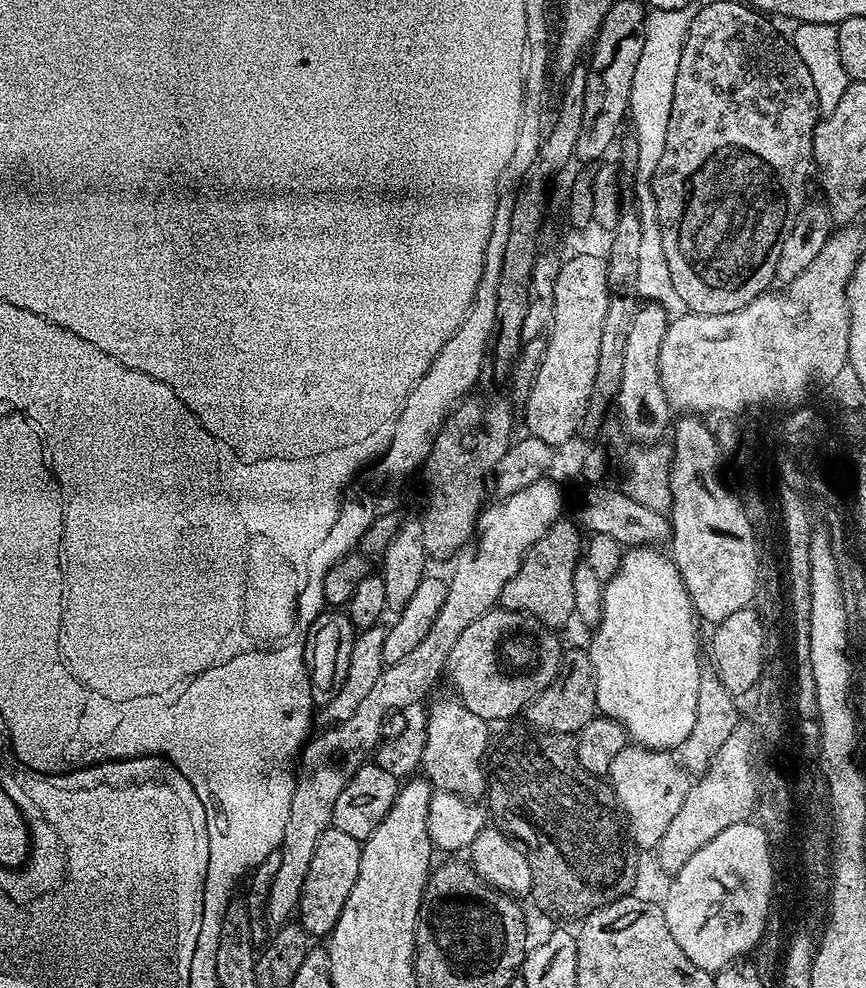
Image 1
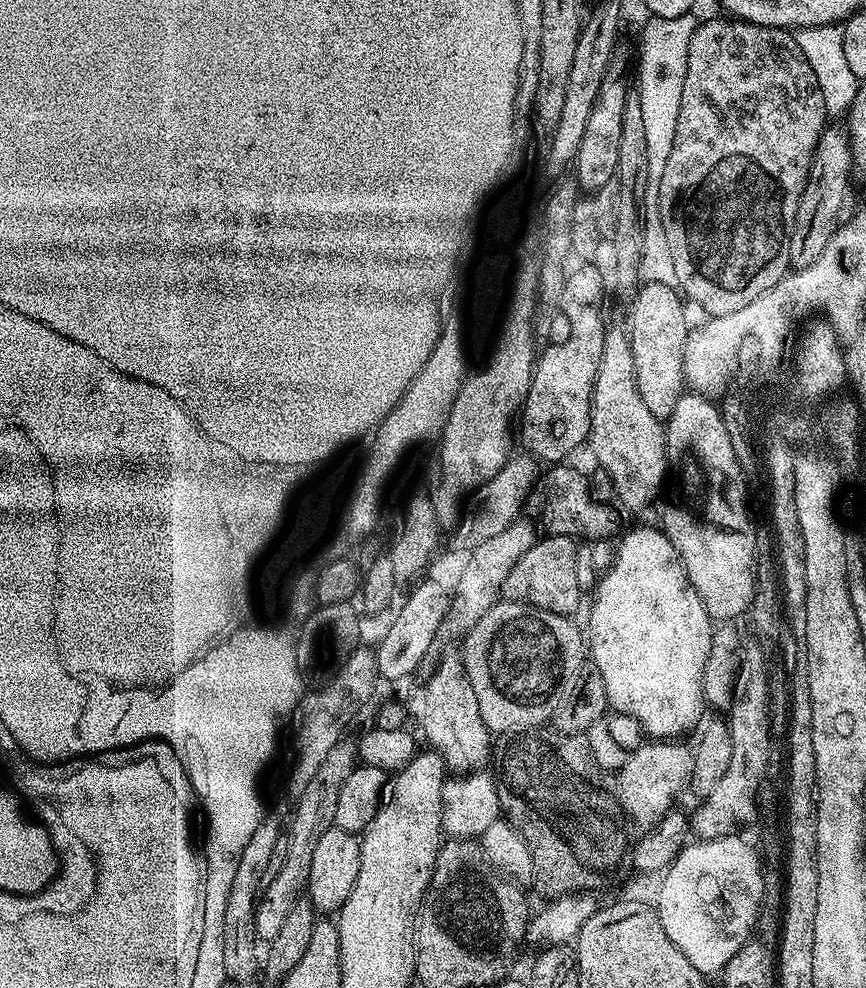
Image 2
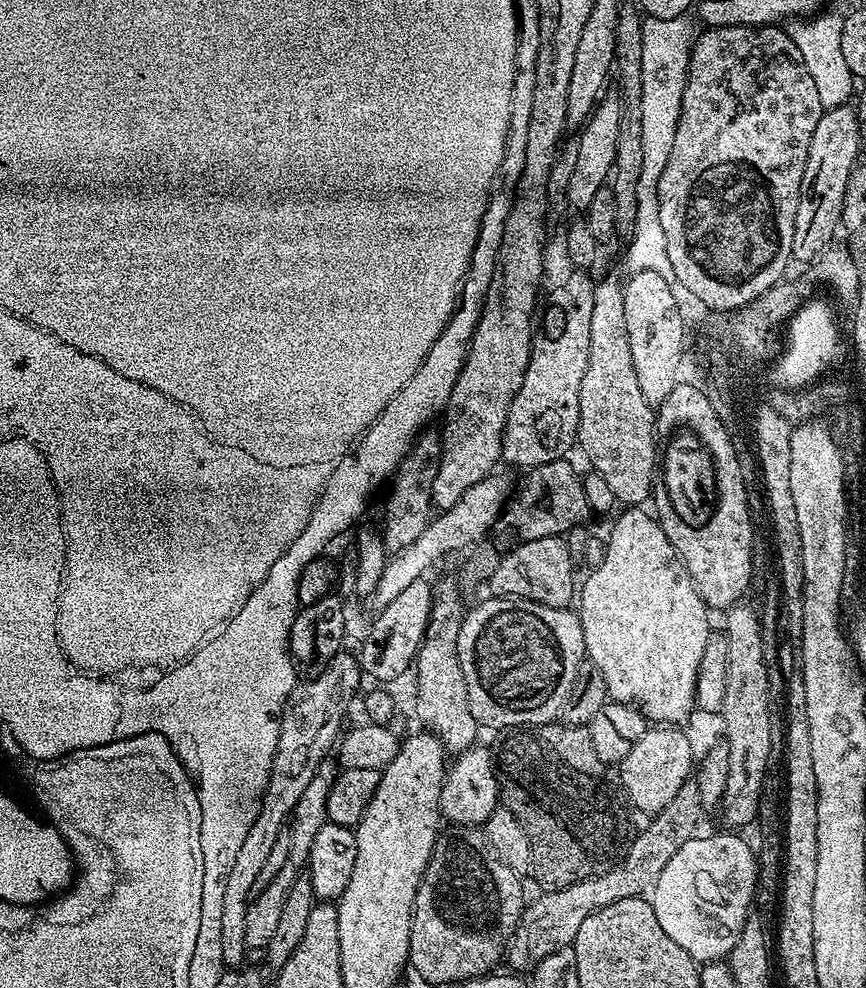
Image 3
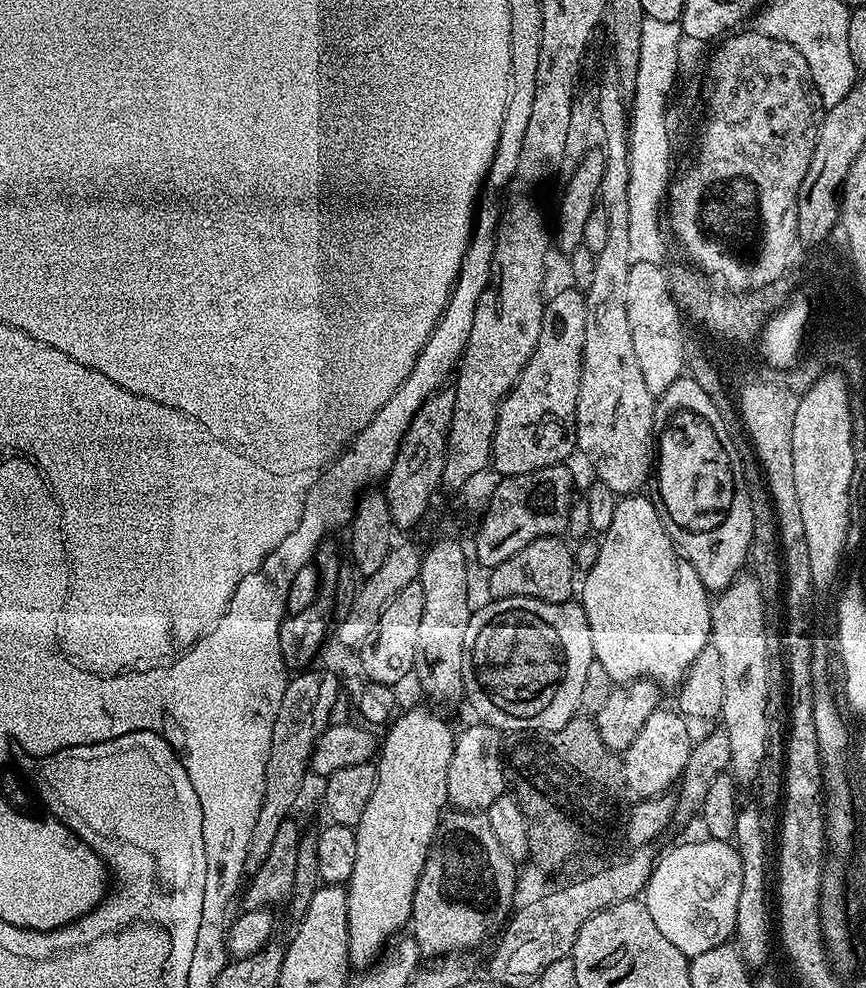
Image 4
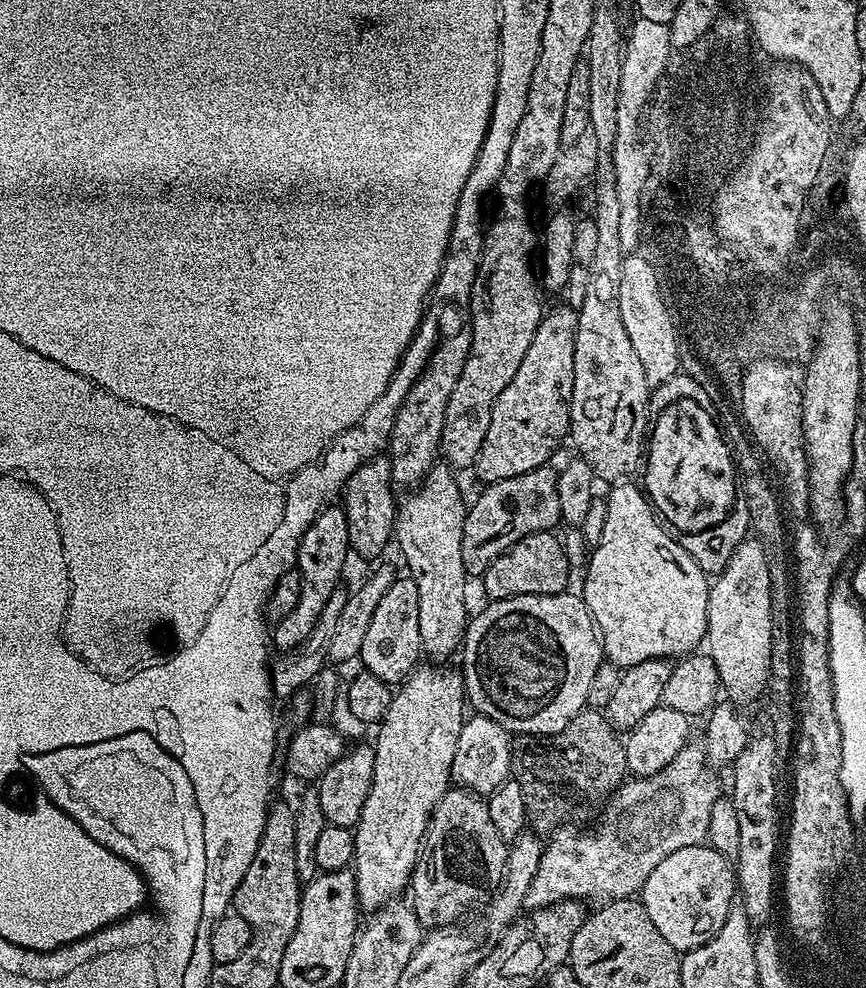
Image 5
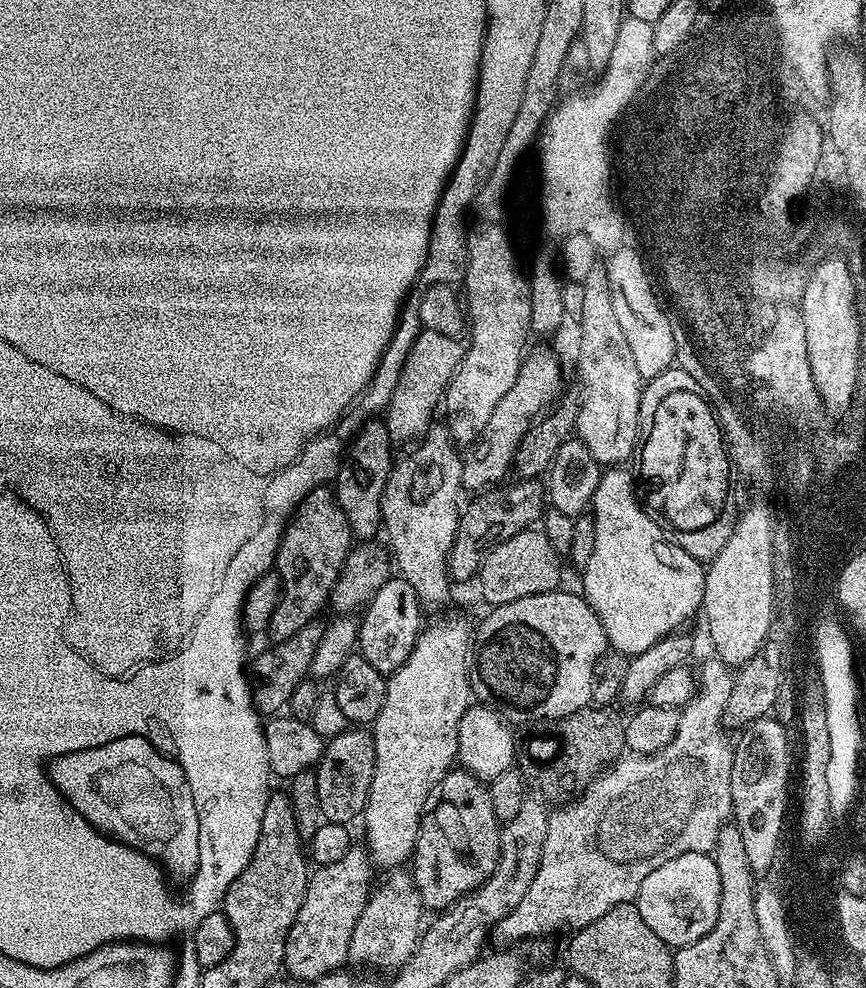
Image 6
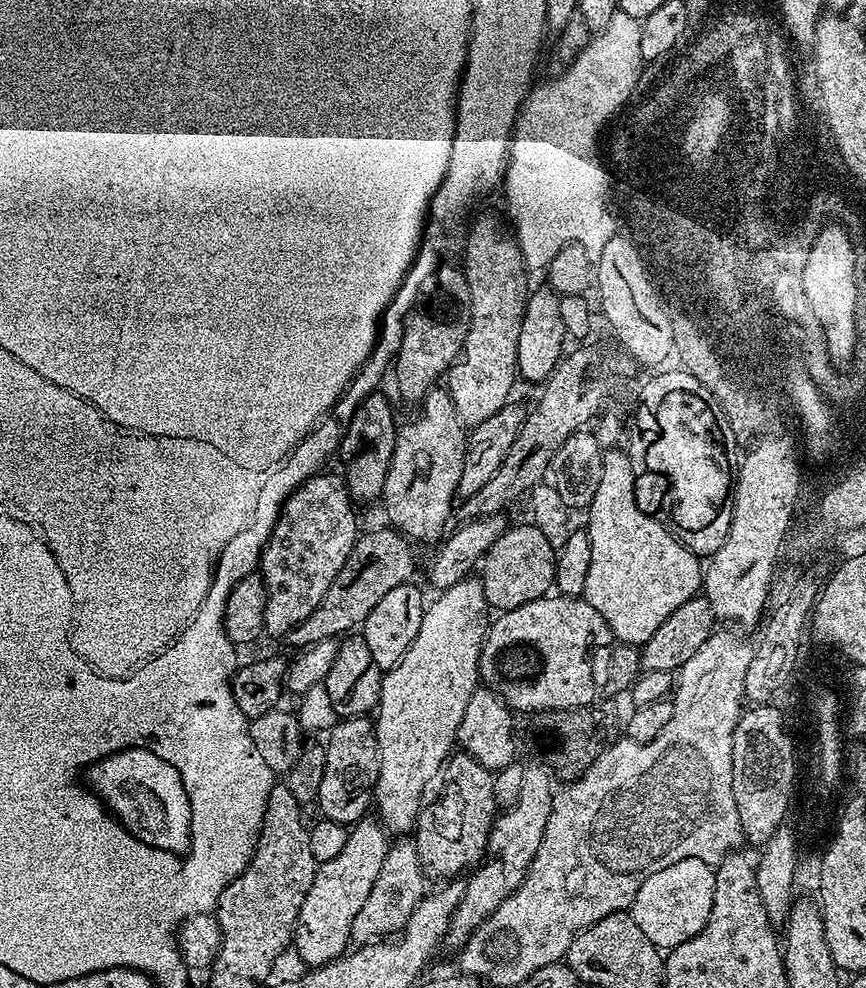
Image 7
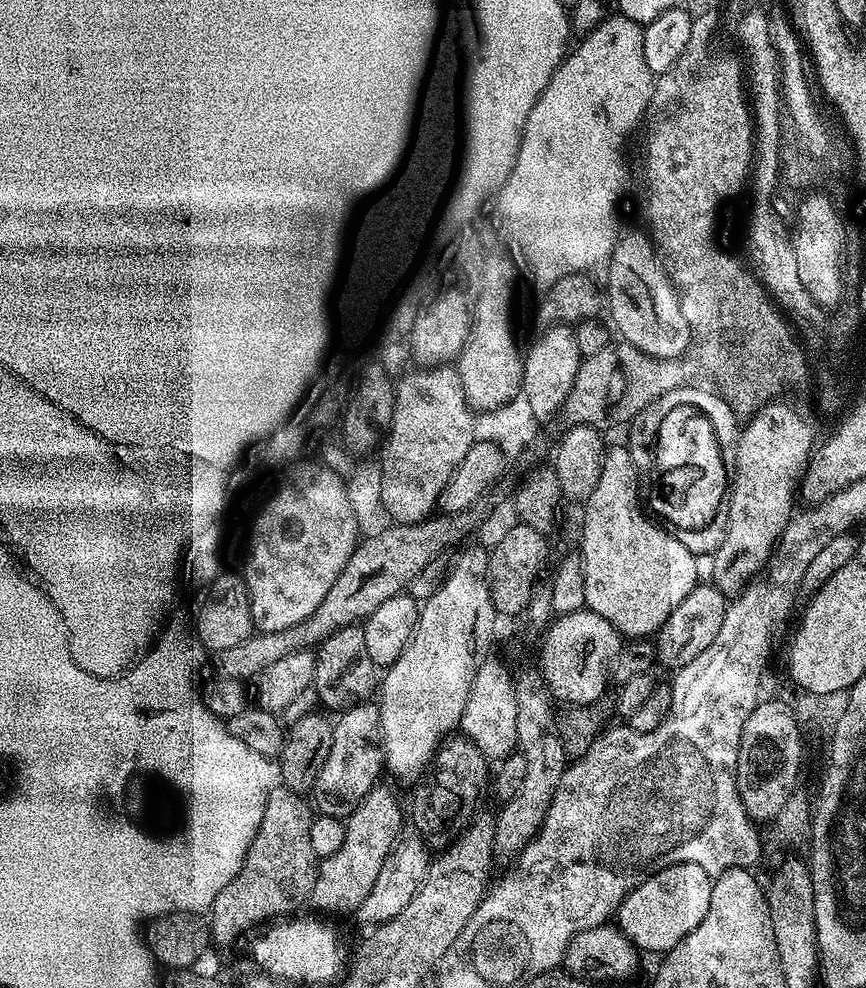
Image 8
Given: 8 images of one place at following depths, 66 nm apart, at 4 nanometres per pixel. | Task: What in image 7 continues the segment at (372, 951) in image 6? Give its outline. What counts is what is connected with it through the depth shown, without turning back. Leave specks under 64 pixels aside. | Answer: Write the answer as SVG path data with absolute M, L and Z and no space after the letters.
M393 843L382 862L382 870L378 870L378 879L370 890L370 898L366 898L362 910L358 910L354 918L352 940L360 946L375 944L376 941L391 938L403 930L410 914L414 914L418 902L426 895L424 883L426 877L416 853L415 843Z

